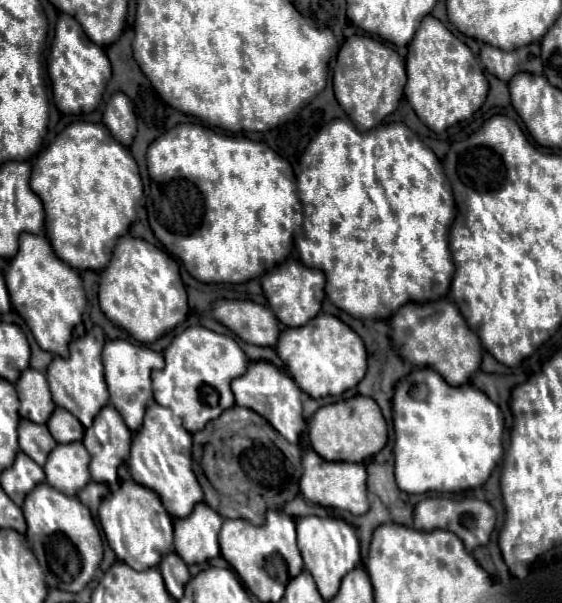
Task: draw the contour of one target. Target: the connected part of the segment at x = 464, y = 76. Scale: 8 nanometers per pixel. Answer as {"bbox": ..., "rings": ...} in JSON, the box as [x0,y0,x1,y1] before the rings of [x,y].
{"bbox":[404,16,488,132],"rings":[[[426,16],[420,22],[408,46],[406,74],[408,82],[404,88],[404,96],[414,108],[416,116],[432,132],[444,132],[456,122],[470,118],[486,100],[488,82],[476,56],[434,16]]]}

